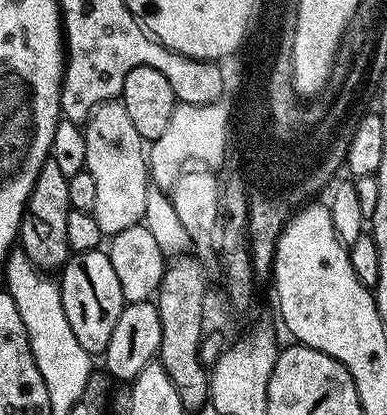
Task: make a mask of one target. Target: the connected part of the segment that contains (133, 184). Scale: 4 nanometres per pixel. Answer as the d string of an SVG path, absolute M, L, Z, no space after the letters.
M122 100L102 101L95 106L82 126L85 135L86 172L96 179L97 199L93 210L97 219L97 227L105 235L114 235L125 231L125 227L133 227L142 222L145 215L145 195L149 188L149 153L141 135L137 135L137 127L129 120L129 111L125 111Z

